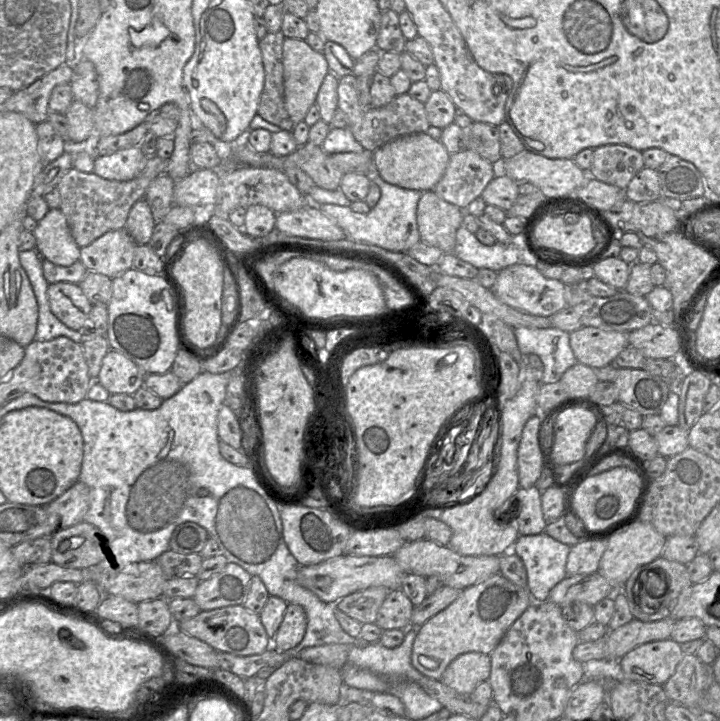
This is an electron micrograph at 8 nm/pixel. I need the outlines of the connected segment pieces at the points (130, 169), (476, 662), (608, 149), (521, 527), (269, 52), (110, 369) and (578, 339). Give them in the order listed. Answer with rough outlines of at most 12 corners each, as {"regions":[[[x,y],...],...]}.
{"regions":[[[138,146],[96,158],[94,173],[129,181],[148,159]],[[467,652],[440,681],[470,695],[491,672],[490,655]],[[594,149],[588,175],[625,189],[644,167],[642,151]],[[536,486],[510,499],[519,535],[537,535],[548,524]],[[281,31],[260,41],[264,87],[258,115],[282,130],[295,123],[284,102]],[[121,352],[104,356],[97,380],[110,394],[133,395],[145,372]],[[583,326],[569,333],[579,363],[612,364],[628,333]]]}

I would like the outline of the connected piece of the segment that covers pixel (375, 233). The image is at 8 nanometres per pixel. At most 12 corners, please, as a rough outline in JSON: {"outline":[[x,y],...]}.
{"outline":[[373,153],[369,176],[381,190],[369,213],[318,206],[347,239],[407,252],[421,240],[424,191],[386,182]]}

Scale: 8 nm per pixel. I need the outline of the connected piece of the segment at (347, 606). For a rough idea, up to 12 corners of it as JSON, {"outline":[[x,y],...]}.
{"outline":[[370,587],[335,606],[361,624],[375,623],[390,591]]}

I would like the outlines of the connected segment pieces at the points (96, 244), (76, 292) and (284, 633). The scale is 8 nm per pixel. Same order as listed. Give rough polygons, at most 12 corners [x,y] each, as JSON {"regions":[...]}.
{"regions":[[[111,230],[80,250],[88,271],[111,279],[133,267],[137,243]],[[51,283],[52,313],[73,330],[93,307],[79,284]],[[288,604],[274,635],[275,650],[285,652],[303,639],[307,617]]]}

